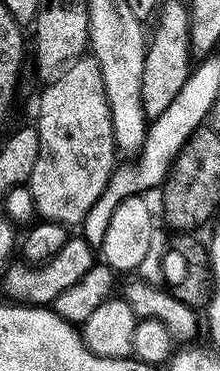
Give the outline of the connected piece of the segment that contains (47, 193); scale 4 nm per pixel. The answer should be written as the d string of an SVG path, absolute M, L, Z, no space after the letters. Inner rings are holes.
M83 56L74 59L54 82L45 83L41 89L36 119L40 156L36 156L36 168L32 168L28 183L34 197L34 209L39 219L59 222L68 228L78 228L81 227L84 216L88 216L92 204L100 200L116 169L112 112L108 108L108 96L104 92L104 76L100 64L93 56Z

